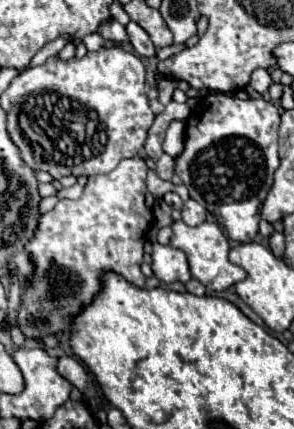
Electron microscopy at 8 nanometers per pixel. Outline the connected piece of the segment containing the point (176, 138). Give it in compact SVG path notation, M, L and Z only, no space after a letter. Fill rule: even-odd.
M181 120L171 122L167 136L165 136L165 142L163 142L163 150L171 158L177 158L183 152L183 132L185 132L185 124Z

